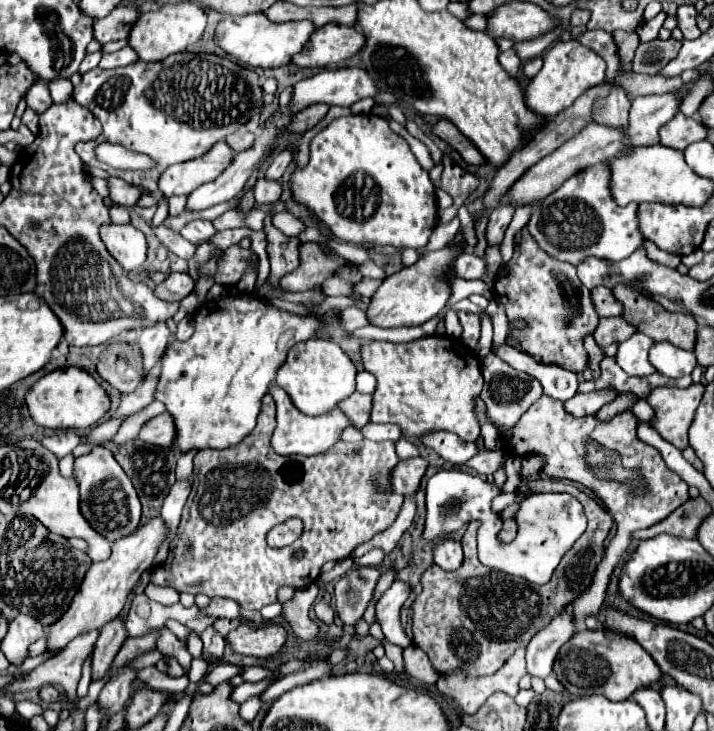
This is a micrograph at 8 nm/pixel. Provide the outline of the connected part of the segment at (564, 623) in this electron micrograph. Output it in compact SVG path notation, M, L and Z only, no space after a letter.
M570 611L560 613L558 617L552 619L548 627L540 629L528 643L528 651L526 651L528 673L532 677L546 679L552 673L552 665L560 647L574 635L574 631L576 631L576 623Z

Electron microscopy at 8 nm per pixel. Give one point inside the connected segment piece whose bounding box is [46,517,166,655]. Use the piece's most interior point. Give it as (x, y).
(103, 593)

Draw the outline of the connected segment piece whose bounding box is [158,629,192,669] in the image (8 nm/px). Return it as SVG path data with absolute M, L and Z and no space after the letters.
M162 629L162 635L158 639L158 651L162 655L172 655L172 657L178 657L178 661L188 669L190 667L190 661L192 661L192 655L188 653L186 649L186 643L180 641L170 629Z

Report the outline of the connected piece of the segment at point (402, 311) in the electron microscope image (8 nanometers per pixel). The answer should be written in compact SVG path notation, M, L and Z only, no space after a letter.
M444 247L440 251L426 253L414 265L404 267L398 273L386 277L368 303L366 315L370 319L370 325L384 327L384 329L412 327L412 325L422 325L428 319L436 317L446 307L446 301L450 297L450 285L444 281L444 277L454 275L456 255L458 255L456 249Z

